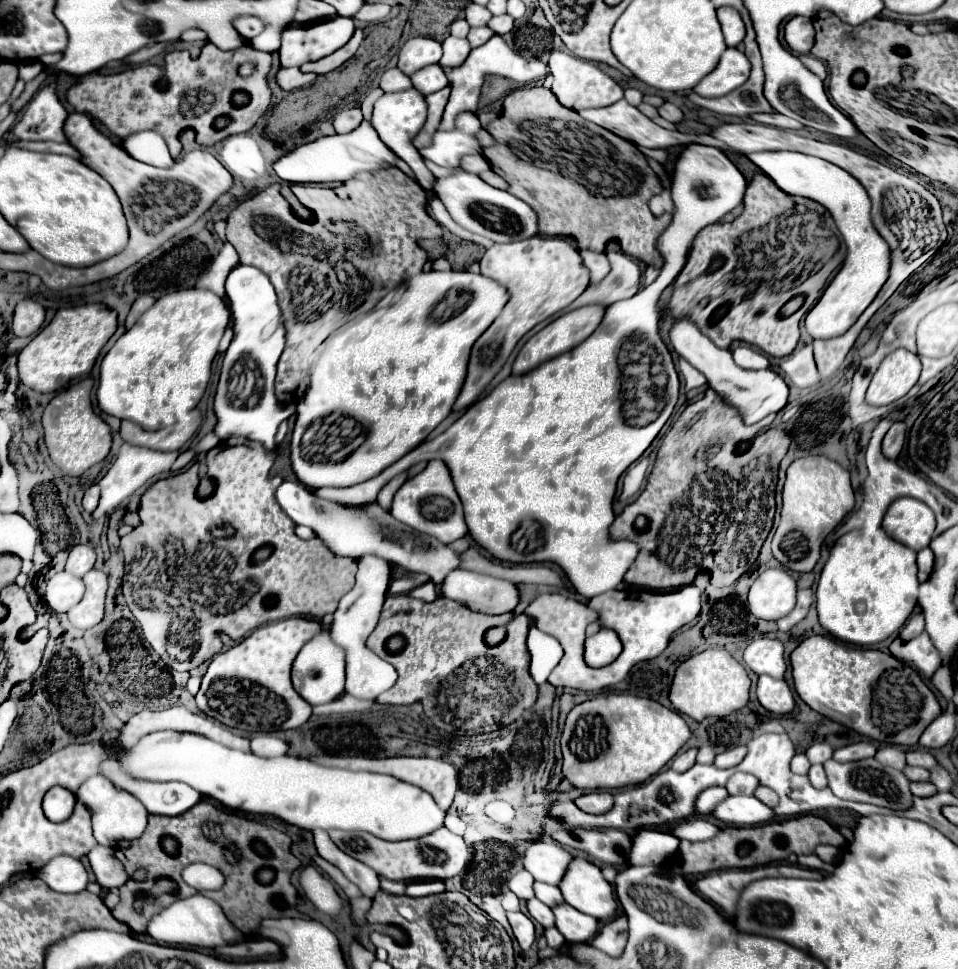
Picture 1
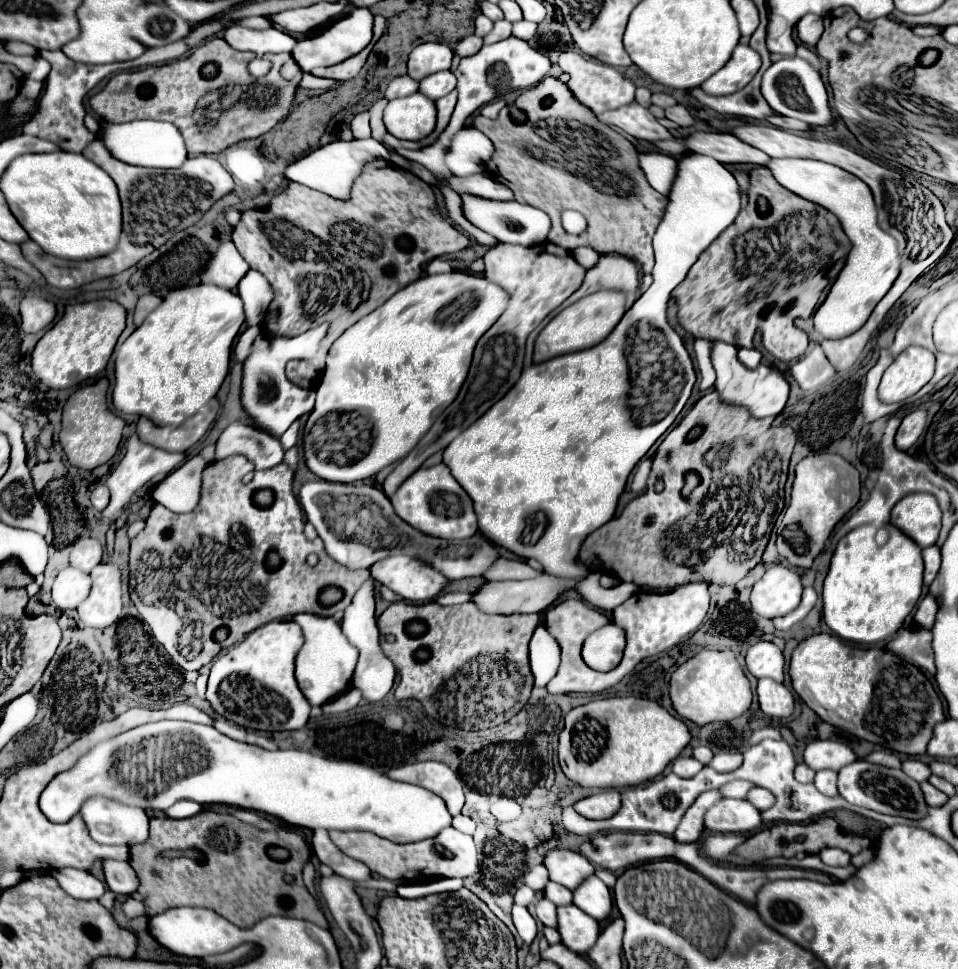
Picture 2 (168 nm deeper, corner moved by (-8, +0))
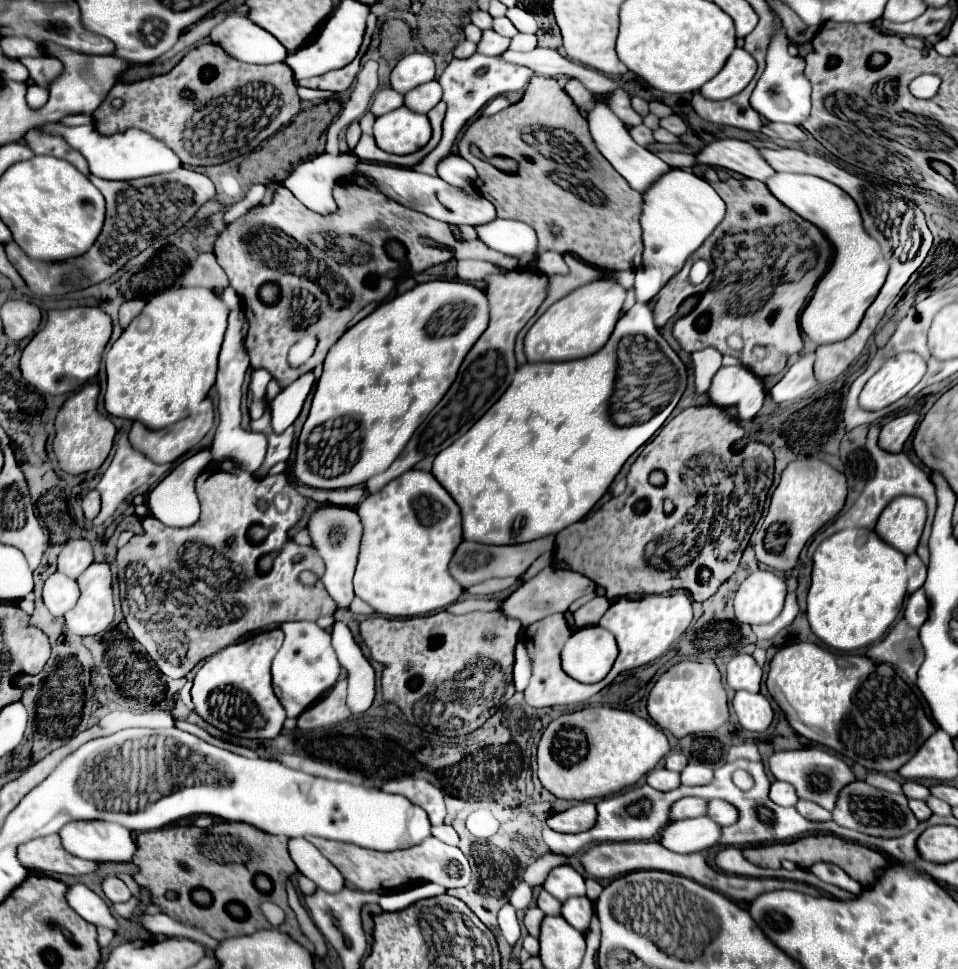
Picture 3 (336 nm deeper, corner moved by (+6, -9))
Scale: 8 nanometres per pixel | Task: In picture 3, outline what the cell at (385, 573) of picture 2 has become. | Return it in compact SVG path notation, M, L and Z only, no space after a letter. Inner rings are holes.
M410 469L390 481L380 493L368 495L356 511L364 523L362 549L354 575L354 593L370 603L376 613L390 617L414 617L440 611L452 605L464 591L448 573L448 561L462 541L460 509L456 501L442 489L432 473Z

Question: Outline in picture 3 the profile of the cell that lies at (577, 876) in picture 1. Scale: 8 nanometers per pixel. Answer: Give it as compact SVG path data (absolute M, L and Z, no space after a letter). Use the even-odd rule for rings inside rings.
M572 897L562 905L562 917L580 933L588 931L592 915L594 915L594 905L588 897Z

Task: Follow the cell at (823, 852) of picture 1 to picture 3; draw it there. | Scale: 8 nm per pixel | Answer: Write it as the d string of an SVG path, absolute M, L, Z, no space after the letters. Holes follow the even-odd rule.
M816 863L816 865L810 867L810 871L812 871L816 877L820 877L822 881L832 883L832 885L836 885L836 887L842 887L842 889L854 893L854 895L862 891L862 885L860 885L858 881L854 881L852 877L848 877L840 867L836 867L836 865L832 865L832 863Z

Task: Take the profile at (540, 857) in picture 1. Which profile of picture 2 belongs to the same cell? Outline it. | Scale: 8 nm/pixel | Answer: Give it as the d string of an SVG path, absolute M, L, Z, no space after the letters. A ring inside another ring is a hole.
M552 850L544 864L550 872L550 880L576 890L588 876L594 874L594 866L578 852L572 850Z

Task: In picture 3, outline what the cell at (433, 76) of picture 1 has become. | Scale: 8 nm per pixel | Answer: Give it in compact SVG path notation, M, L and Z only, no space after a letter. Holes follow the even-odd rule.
M428 81L406 93L404 105L414 113L428 113L442 99L442 89L438 81Z

